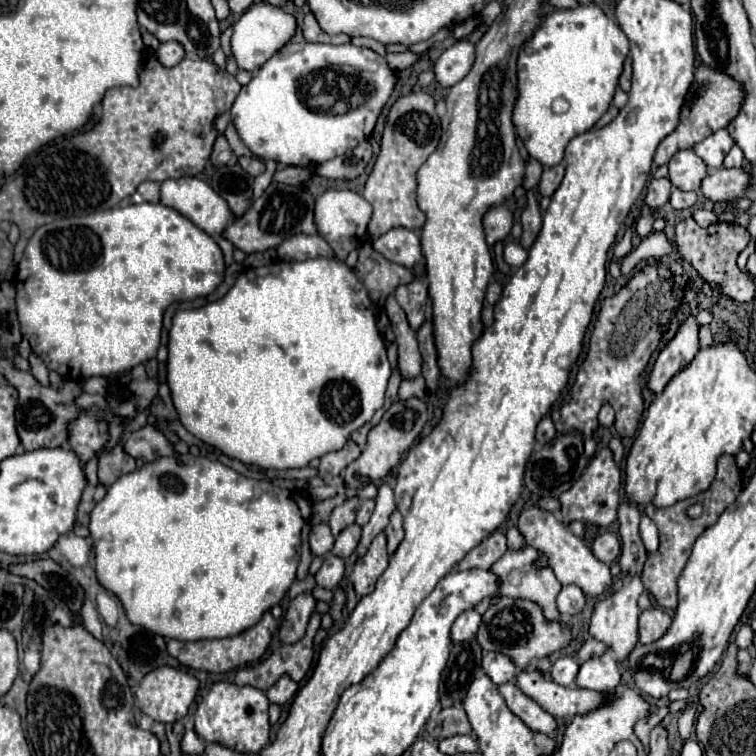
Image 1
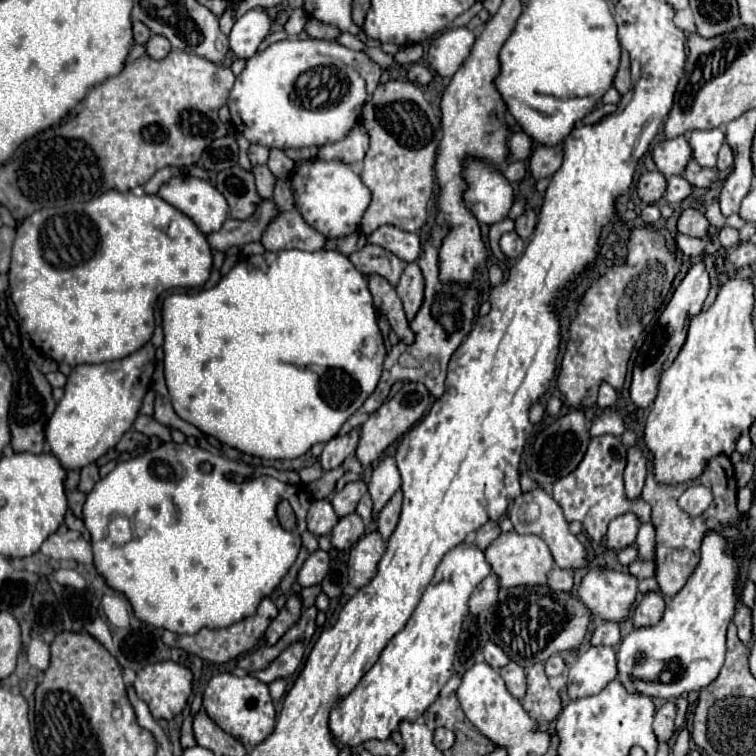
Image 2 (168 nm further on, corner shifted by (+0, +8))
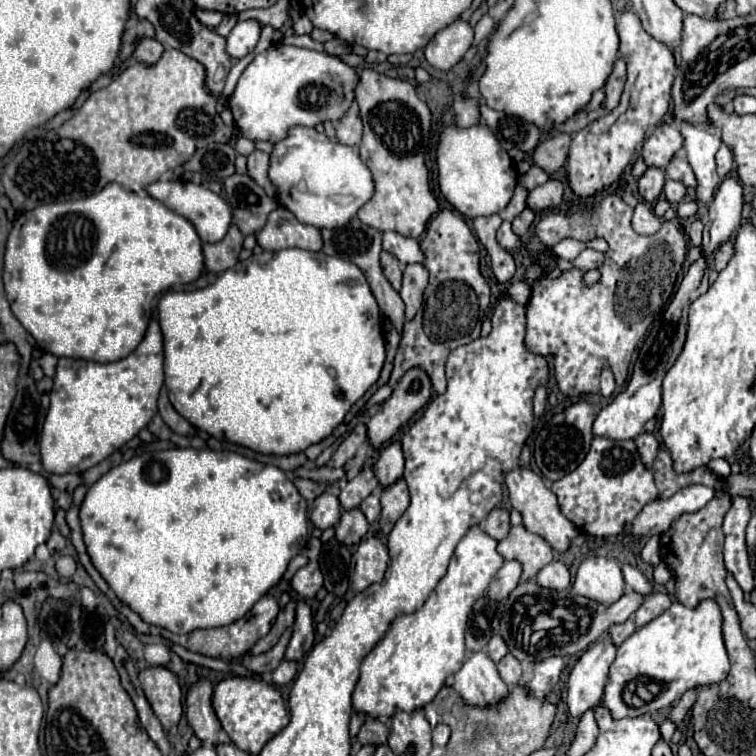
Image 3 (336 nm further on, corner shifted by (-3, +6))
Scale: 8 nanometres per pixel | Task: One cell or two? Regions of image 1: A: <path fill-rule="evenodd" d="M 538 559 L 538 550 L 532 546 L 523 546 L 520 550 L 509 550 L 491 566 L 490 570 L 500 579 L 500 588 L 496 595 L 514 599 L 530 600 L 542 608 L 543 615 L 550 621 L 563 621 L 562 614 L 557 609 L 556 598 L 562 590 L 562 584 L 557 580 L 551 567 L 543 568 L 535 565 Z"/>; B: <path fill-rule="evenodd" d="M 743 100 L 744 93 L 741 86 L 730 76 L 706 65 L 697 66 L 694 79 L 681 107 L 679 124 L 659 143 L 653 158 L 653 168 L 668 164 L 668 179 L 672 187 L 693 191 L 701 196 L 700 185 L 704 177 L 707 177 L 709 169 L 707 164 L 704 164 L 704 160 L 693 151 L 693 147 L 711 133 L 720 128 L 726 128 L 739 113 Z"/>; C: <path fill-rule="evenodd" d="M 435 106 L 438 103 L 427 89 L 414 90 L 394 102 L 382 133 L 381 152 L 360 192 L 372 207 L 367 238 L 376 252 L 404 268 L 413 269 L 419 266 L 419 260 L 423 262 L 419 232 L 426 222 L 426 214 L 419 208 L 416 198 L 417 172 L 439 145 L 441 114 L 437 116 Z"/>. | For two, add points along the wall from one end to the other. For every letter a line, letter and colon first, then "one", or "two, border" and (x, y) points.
A: one
B: two, border (692, 149), (690, 147), (679, 149), (668, 160), (668, 163)
C: two, border (418, 232), (408, 227), (396, 226), (372, 241)

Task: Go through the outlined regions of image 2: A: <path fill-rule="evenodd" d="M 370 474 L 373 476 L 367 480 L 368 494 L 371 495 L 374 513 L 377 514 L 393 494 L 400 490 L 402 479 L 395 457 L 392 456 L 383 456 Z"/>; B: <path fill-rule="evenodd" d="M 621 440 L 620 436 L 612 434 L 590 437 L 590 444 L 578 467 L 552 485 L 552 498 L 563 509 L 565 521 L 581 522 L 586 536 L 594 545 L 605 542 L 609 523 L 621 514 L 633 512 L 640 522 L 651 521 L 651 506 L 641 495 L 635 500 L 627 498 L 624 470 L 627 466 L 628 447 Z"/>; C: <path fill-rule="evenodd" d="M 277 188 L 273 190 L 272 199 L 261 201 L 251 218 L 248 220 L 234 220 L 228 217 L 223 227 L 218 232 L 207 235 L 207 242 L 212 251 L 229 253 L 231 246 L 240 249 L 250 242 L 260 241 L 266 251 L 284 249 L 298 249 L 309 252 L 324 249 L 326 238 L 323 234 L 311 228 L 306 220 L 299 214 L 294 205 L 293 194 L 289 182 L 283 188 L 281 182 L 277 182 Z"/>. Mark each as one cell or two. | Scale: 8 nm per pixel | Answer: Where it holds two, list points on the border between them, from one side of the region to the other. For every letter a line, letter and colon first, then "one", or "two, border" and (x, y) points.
A: one
B: one
C: two, border (272, 198), (279, 213), (266, 226), (260, 240)

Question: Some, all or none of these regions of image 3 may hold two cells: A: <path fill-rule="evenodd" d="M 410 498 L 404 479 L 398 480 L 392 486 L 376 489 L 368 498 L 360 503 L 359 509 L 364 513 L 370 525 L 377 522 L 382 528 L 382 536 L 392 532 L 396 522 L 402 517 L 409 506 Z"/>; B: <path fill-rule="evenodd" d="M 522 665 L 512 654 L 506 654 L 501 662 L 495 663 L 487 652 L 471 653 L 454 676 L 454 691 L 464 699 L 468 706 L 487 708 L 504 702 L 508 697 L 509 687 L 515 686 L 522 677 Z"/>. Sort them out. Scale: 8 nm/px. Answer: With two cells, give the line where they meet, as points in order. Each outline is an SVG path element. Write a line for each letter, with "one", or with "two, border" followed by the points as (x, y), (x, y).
A: two, border (381, 489), (379, 494), (380, 512), (377, 522)
B: two, border (497, 663), (496, 668), (499, 676), (508, 687)

